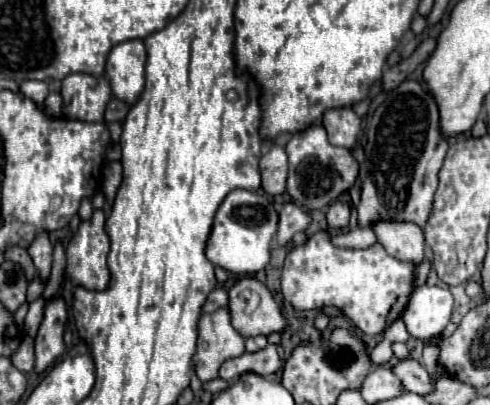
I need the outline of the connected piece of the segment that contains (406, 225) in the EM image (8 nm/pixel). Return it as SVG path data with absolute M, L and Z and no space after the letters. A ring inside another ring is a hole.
M377 220L371 224L371 230L377 236L377 242L397 260L421 262L423 260L423 230L413 222L391 222Z

